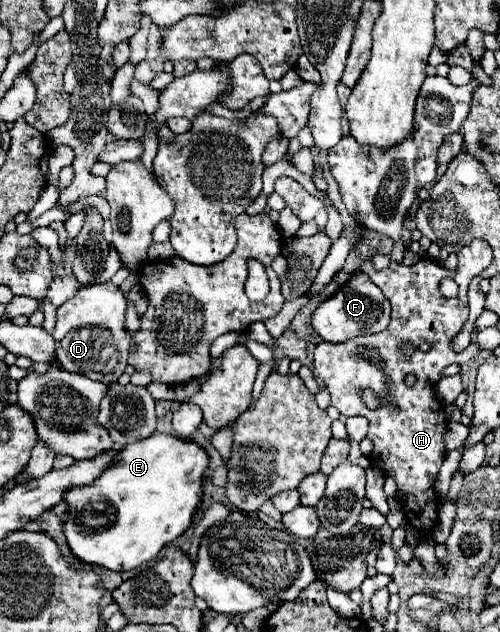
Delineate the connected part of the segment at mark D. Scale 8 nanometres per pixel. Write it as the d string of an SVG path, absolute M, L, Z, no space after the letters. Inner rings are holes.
M113 283L81 287L75 297L57 309L57 327L53 339L57 343L57 361L65 371L85 375L105 385L115 383L127 367L129 333L125 327L127 301Z

